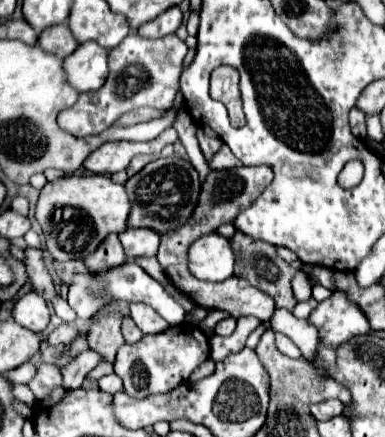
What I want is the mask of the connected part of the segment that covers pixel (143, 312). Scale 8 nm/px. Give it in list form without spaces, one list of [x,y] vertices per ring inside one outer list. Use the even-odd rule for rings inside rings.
[[[130,304],[130,317],[144,334],[158,334],[168,328],[168,324],[158,316],[158,312],[152,312],[152,308],[146,304]],[[136,306],[140,308],[140,312],[136,312]]]

